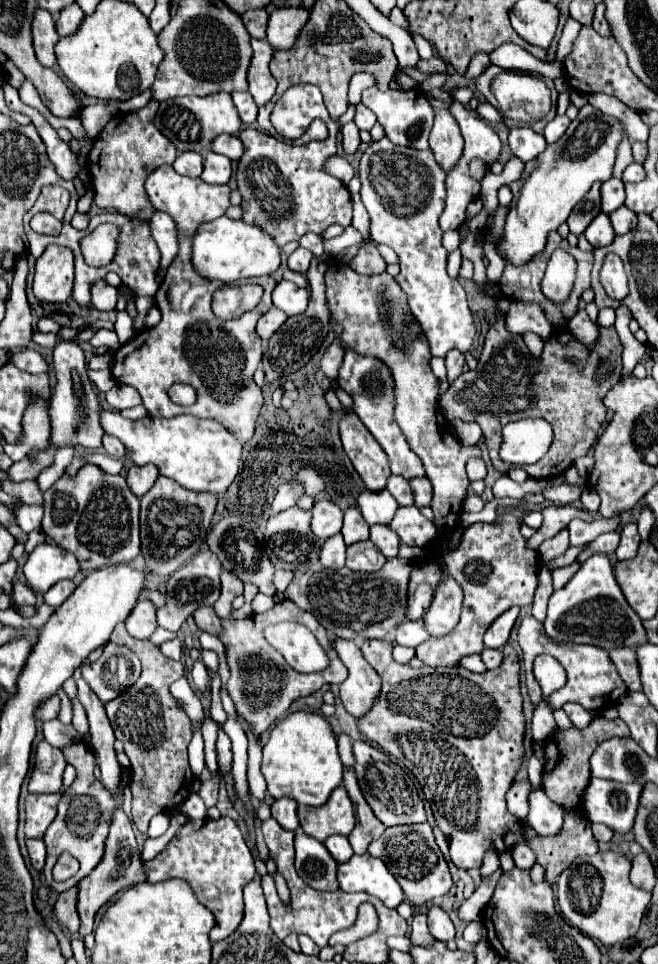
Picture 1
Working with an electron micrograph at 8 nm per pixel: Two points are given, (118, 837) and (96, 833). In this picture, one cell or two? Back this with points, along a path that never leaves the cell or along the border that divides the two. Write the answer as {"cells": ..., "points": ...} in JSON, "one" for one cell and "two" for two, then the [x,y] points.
{"cells":"two","points":[[75,887],[84,877],[93,872],[102,860],[106,837],[109,833],[109,826],[115,808],[121,805]]}

